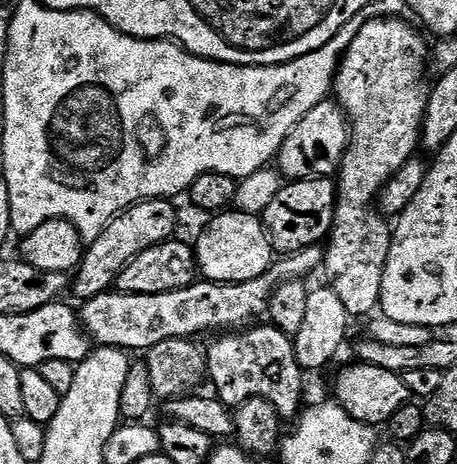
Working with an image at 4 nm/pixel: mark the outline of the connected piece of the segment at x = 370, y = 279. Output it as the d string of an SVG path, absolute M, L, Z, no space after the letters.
M380 17L377 21L364 21L360 26L360 30L354 35L354 39L350 43L350 47L344 56L340 58L340 68L336 70L336 80L334 82L334 100L341 109L344 110L345 117L350 122L350 136L348 139L348 149L344 153L344 158L338 170L338 192L336 195L336 220L332 222L332 232L326 238L326 252L324 254L323 272L328 272L330 287L342 299L342 303L346 307L346 311L353 318L364 317L367 313L375 314L380 304L380 292L382 291L382 281L384 279L384 268L386 267L386 259L390 255L390 247L392 246L392 230L393 226L382 216L376 204L380 192L384 190L384 184L397 173L398 170L406 164L407 161L413 160L417 156L416 145L421 144L422 130L424 127L424 116L426 115L426 107L428 106L428 95L430 92L430 81L424 78L424 64L430 61L430 45L427 45L410 26L404 21L399 21L396 17Z

